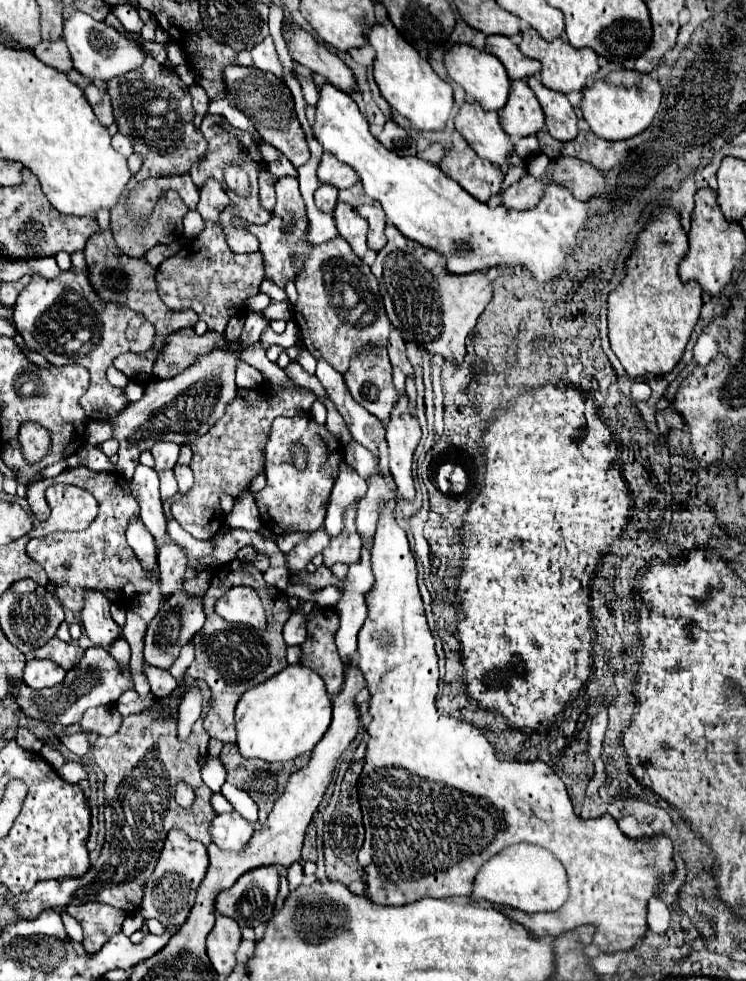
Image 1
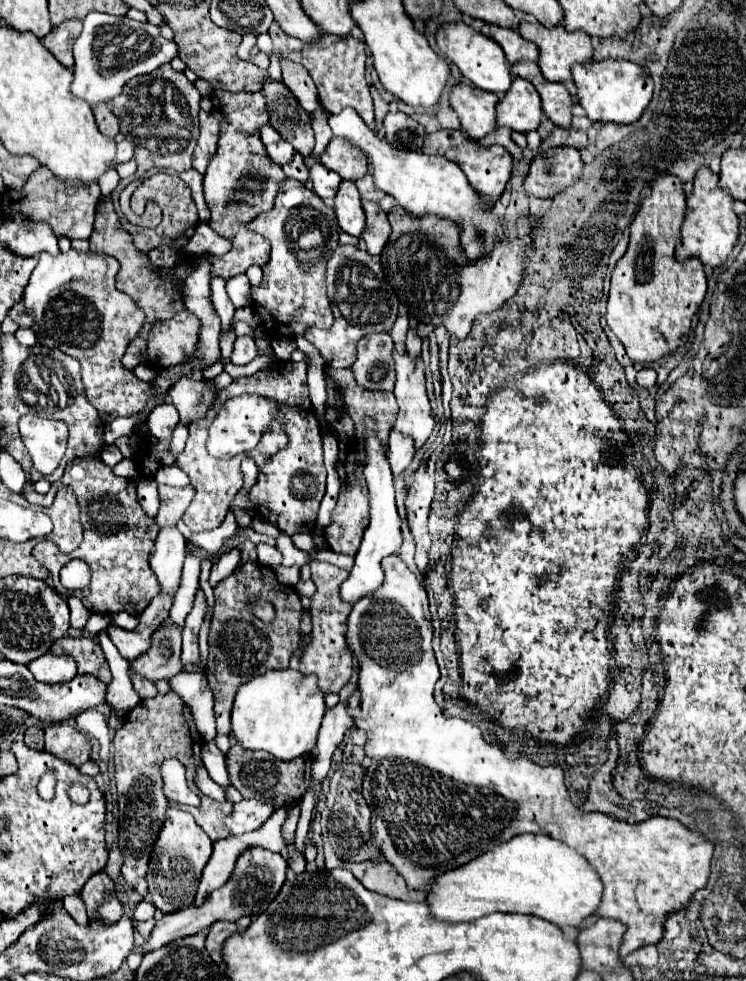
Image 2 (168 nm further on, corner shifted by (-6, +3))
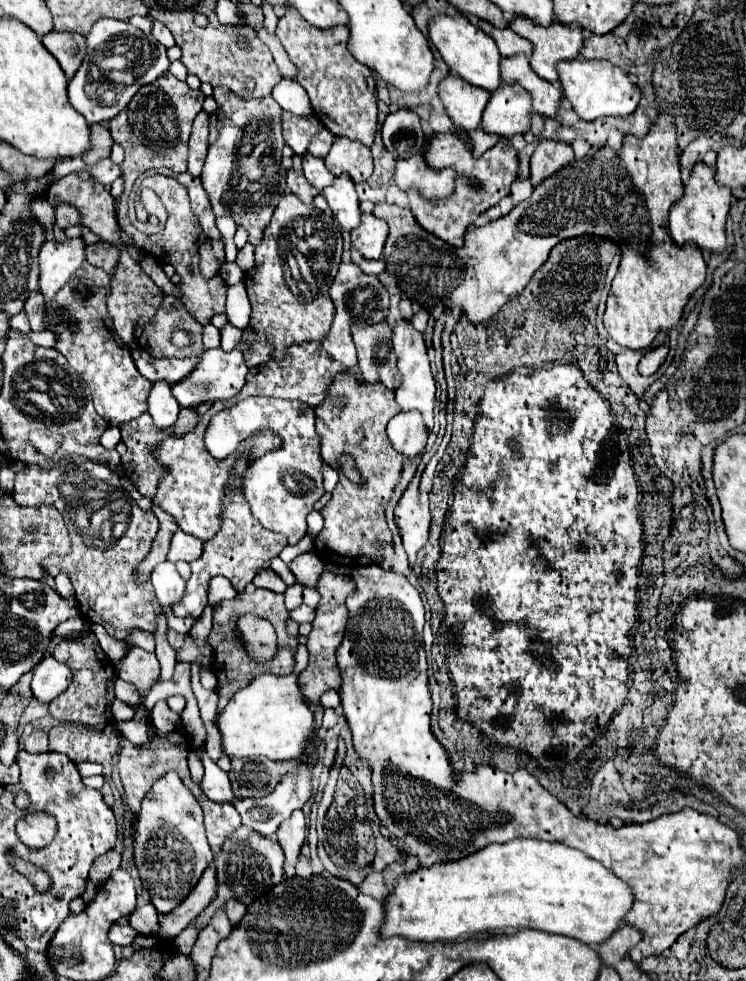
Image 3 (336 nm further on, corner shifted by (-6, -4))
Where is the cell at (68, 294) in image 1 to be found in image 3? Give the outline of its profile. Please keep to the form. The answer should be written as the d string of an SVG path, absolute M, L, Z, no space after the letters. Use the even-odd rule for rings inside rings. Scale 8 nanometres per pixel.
M80 237L64 239L62 243L58 243L56 239L44 241L44 245L40 249L40 289L38 291L46 297L48 329L58 333L58 343L54 349L58 349L68 359L68 363L78 371L78 375L90 385L94 407L106 419L106 423L120 425L120 423L140 417L144 411L148 411L148 393L152 389L152 383L146 381L138 373L138 369L134 367L134 361L130 357L128 345L122 345L120 337L114 333L110 315L106 311L106 297L110 293L110 275L104 273L102 269L94 269L86 261L84 247L86 245Z

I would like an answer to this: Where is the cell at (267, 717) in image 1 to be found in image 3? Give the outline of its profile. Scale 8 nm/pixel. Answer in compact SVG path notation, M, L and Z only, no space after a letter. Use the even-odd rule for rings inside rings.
M260 675L250 685L240 689L228 705L216 715L216 727L222 737L222 753L232 757L270 757L272 761L296 759L304 753L312 733L312 711L302 701L296 687L296 675L276 677Z

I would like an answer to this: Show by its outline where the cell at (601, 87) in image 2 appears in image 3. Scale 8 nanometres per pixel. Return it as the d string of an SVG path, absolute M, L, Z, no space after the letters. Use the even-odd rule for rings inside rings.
M570 59L558 63L558 77L562 83L564 97L572 103L572 109L586 121L606 117L606 115L620 115L626 117L634 113L640 103L640 89L630 81L628 73L620 67L612 65L606 59L586 61L586 59Z

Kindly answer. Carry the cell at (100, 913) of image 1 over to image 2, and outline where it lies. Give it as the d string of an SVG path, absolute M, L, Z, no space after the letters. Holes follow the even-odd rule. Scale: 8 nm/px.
M104 872L94 874L82 888L80 896L90 914L90 922L98 916L100 922L114 924L124 914L124 904L120 902L120 898L116 894L116 886Z

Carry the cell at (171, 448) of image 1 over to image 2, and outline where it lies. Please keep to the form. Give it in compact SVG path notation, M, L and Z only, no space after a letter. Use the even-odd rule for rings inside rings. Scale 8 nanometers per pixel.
M158 404L152 414L148 416L148 428L152 432L152 436L156 436L158 440L170 442L172 440L172 432L178 424L178 412L172 404Z

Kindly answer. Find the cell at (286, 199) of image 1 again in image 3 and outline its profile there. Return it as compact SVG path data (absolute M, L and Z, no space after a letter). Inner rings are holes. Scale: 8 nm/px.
M292 193L284 195L260 245L256 247L256 263L246 273L252 315L250 325L242 333L242 341L250 345L250 349L244 351L248 367L286 357L288 347L294 343L324 339L334 317L334 305L328 289L334 281L336 267L340 265L340 255L342 235L330 213L304 205ZM312 235L314 249L306 243Z

